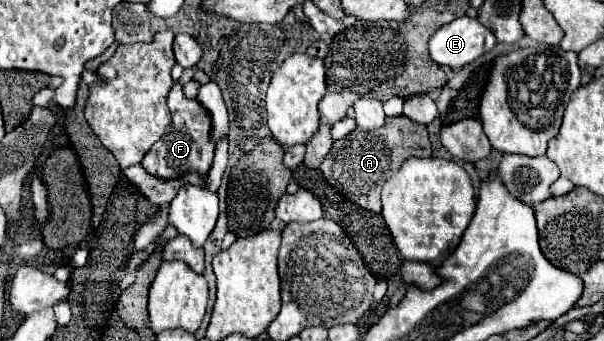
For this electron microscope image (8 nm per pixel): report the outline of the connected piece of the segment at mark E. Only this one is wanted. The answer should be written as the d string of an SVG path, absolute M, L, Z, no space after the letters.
M459 17L441 25L429 39L429 55L441 67L461 69L495 45L495 37L477 19Z

